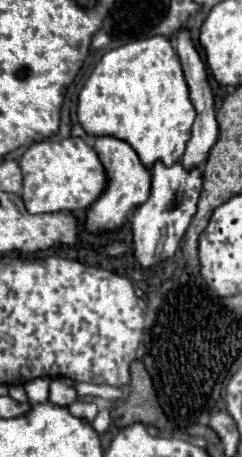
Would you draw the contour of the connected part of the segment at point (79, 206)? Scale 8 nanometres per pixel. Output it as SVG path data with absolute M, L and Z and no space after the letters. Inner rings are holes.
M75 136L31 144L21 156L19 166L23 172L21 198L29 214L85 210L107 190L107 174L103 172L97 152Z

